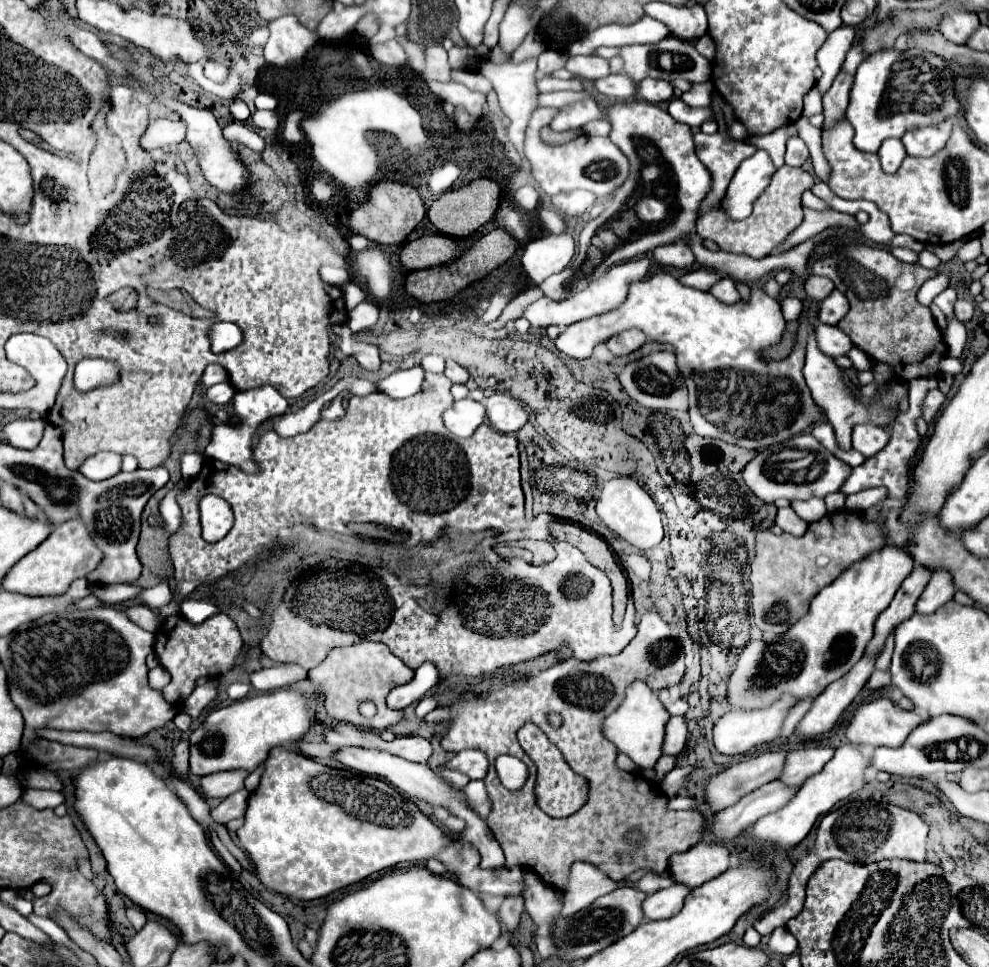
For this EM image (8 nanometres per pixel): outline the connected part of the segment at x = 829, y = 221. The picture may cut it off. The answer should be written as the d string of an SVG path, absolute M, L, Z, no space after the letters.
M803 207L805 211L805 221L803 225L799 225L786 239L785 243L778 248L777 252L787 251L795 245L802 243L809 237L815 237L817 233L821 233L823 229L829 227L847 227L847 229L855 229L859 231L859 223L855 217L833 211L833 209L825 209L825 211L815 211L809 207Z

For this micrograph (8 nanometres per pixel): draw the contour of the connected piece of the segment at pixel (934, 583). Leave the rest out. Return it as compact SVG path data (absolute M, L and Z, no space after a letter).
M933 573L929 585L921 593L915 609L917 613L933 613L943 603L951 601L955 595L955 585L951 585L951 573Z

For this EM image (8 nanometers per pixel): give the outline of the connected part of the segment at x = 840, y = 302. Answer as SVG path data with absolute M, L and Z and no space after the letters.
M833 291L827 299L821 301L819 305L819 321L827 325L837 325L843 315L849 311L849 301L841 291Z

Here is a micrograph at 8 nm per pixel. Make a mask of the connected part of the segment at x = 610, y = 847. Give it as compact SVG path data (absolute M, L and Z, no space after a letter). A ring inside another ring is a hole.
M649 611L639 621L637 637L615 657L595 657L593 661L569 657L539 675L507 683L495 681L487 691L487 697L467 693L463 701L431 711L425 715L425 721L449 725L447 735L441 741L445 751L481 749L489 755L489 761L495 761L499 755L511 755L527 764L529 777L519 791L505 789L493 765L485 777L485 787L491 799L487 823L505 851L507 867L525 865L557 891L567 889L569 869L575 861L591 863L609 879L621 881L643 867L665 871L669 857L699 843L707 827L707 821L699 811L669 809L669 797L641 775L625 777L625 771L615 765L615 747L601 731L603 719L621 705L625 687L631 681L641 679L653 691L659 691L677 685L683 679L683 673L685 661L679 639L673 637L671 627L655 611ZM549 711L557 711L563 717L559 729L553 729L547 723L545 717ZM529 721L545 731L549 741L561 749L571 769L591 785L587 805L569 817L552 818L535 803L536 766L523 749L518 748L517 740L517 731ZM629 829L643 831L647 837L643 847L633 847L625 841Z

